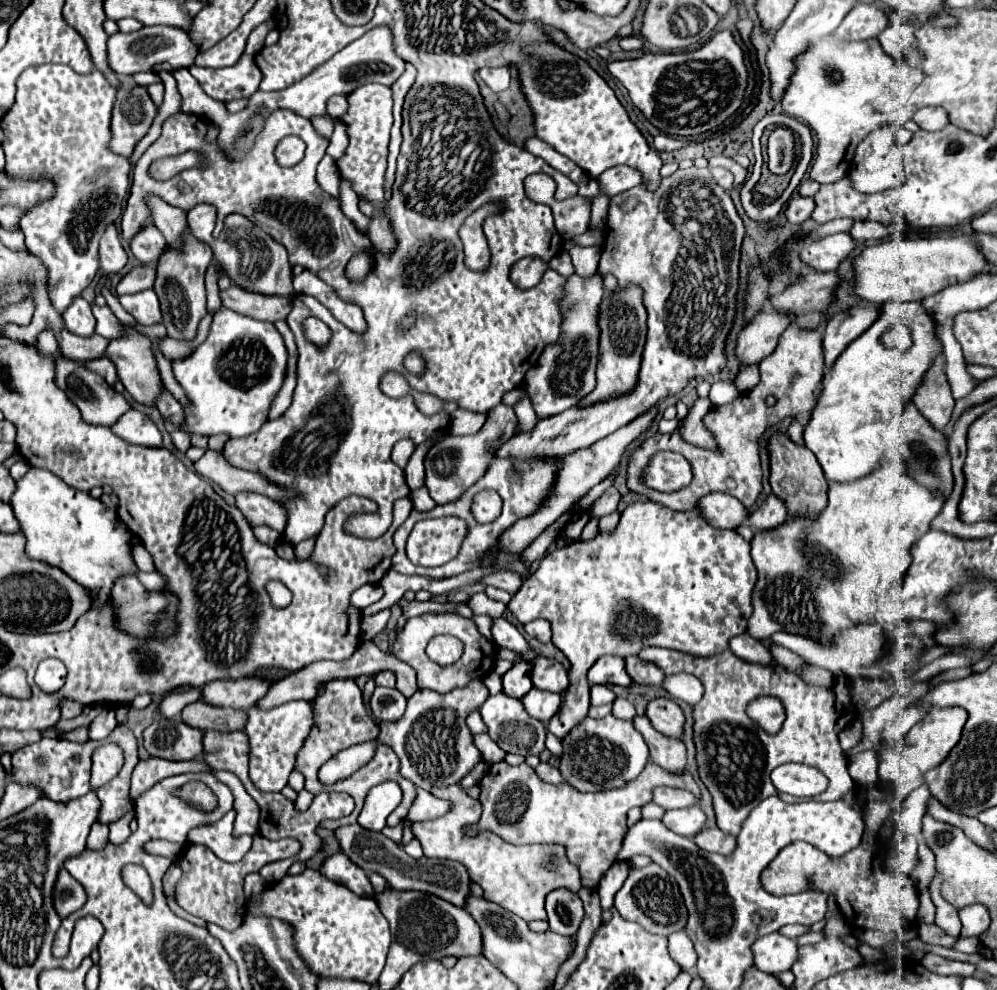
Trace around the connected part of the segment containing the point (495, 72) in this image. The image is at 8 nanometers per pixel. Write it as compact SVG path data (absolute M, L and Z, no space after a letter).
M498 66L498 68L480 68L480 78L488 84L488 88L494 88L496 92L506 90L510 86L510 68Z

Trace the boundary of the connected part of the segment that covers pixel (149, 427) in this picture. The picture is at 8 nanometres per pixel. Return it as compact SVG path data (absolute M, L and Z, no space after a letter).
M134 408L126 412L122 418L118 418L118 424L114 424L112 432L130 444L142 444L142 446L152 446L152 448L162 444L162 436L156 424Z

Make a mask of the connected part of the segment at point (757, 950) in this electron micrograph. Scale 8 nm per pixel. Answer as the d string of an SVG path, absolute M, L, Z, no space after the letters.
M778 932L766 934L760 940L752 944L752 954L754 954L754 964L768 974L780 974L784 970L790 970L794 960L796 960L796 940L786 938Z

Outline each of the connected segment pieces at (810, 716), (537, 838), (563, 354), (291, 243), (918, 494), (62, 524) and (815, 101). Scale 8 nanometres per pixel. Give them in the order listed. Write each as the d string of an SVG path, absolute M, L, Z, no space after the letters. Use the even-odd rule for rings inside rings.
M644 648L638 656L656 664L666 674L688 672L704 684L704 698L694 708L696 760L700 778L714 798L716 820L722 832L736 836L750 810L768 796L776 794L776 788L770 782L770 772L780 764L798 762L814 766L828 778L828 788L822 794L816 794L814 800L840 800L856 786L846 770L848 758L838 744L838 732L856 718L856 708L850 704L852 698L846 684L838 684L834 688L810 686L788 668L748 664L734 656L730 649L718 656L702 658L666 648ZM762 694L776 696L786 706L786 722L774 736L764 734L746 716L746 704Z
M504 760L498 764L492 764L486 772L486 776L480 780L480 802L482 802L482 818L480 826L484 830L490 830L498 834L500 838L508 840L510 844L538 844L538 842L558 842L566 846L568 860L580 868L582 874L582 886L584 888L596 888L604 872L614 864L614 856L618 854L618 848L622 846L622 836L626 834L626 814L634 806L644 806L652 800L652 790L656 786L674 786L674 788L690 788L697 798L700 798L700 788L688 770L684 772L666 772L658 768L656 764L646 764L642 774L630 784L606 792L578 792L576 788L570 788L568 784L546 784L542 782L536 772L528 764L520 766L508 766Z
M594 274L590 280L570 276L564 284L564 296L558 300L562 312L562 336L556 344L544 348L538 364L528 370L524 388L530 394L532 406L540 418L558 414L566 408L576 406L596 386L596 356L598 356L598 320L602 300L602 280Z
M276 110L266 118L264 130L256 138L256 144L250 150L250 154L242 162L232 162L220 152L216 142L208 144L204 140L206 128L208 120L196 114L174 114L164 122L162 136L140 156L140 160L134 166L134 182L121 221L124 240L130 242L132 236L138 234L144 228L144 224L152 220L150 208L146 204L148 196L160 196L164 202L178 206L182 210L190 210L196 204L212 204L218 214L214 238L222 231L224 218L228 214L242 214L250 218L250 222L266 230L274 240L282 242L294 266L300 264L302 268L310 270L336 290L346 290L348 280L344 276L344 268L350 256L354 256L360 250L372 248L372 242L366 234L354 228L352 220L346 220L338 200L334 200L334 196L318 188L314 174L318 162L326 153L328 140L314 130L310 120L304 120L302 116L288 110ZM284 136L298 136L306 144L304 158L290 168L282 168L274 156L274 150ZM188 150L194 150L196 154L204 156L204 164L182 170L178 176L166 182L148 178L148 166L154 160L162 156L182 154Z
M884 462L872 474L848 484L830 482L828 506L818 520L788 518L782 526L754 536L752 554L758 568L758 582L752 596L754 612L748 620L748 634L756 640L766 640L774 632L788 632L830 644L846 628L874 624L877 622L874 614L882 617L886 608L888 591L901 586L899 582L912 564L912 544L930 530L930 522L938 516L940 508L942 496L916 484L908 476L904 462Z
M30 468L16 482L16 490L10 498L10 506L20 524L20 530L26 536L26 554L34 560L42 560L64 570L72 580L76 580L86 590L90 590L98 604L104 604L108 600L110 588L118 576L138 572L132 560L132 552L130 552L130 530L116 516L116 512L108 510L100 500L92 498L88 492L74 490L66 482L62 482L58 476L54 476L52 472Z
M832 38L822 40L818 46L810 46L802 56L794 58L794 76L790 76L790 84L782 96L782 110L800 120L806 122L810 130L816 134L816 154L810 164L810 178L818 184L830 184L846 176L850 162L854 158L856 146L874 130L886 126L886 124L904 125L910 120L910 112L906 110L908 98L912 90L924 80L924 72L918 68L910 68L908 64L902 64L894 60L892 56L886 56L882 52L882 46L878 40L860 40L860 42L842 42L842 46L834 46Z

